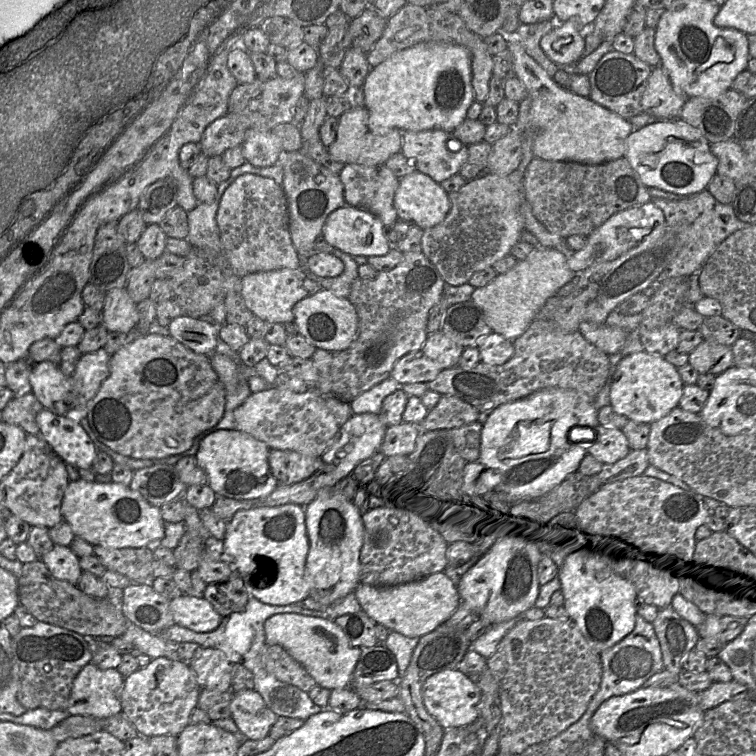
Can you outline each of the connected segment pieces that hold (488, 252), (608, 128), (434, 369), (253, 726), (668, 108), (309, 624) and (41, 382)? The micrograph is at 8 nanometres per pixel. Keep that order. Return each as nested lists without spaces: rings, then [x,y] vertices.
[[[515,169],[508,175],[489,173],[468,180],[458,190],[448,193],[451,208],[443,221],[423,232],[421,252],[435,266],[445,284],[462,285],[472,275],[493,266],[510,254],[521,239],[524,172]]]
[[[507,37],[514,74],[531,98],[530,120],[534,127],[533,155],[551,161],[601,164],[625,154],[625,140],[633,131],[631,122],[617,113],[560,86],[531,56],[518,39]]]
[[[419,350],[398,359],[390,377],[401,384],[428,383],[433,381],[442,370],[437,363]]]
[[[254,689],[234,693],[230,711],[240,734],[249,740],[267,737],[278,718]]]
[[[660,64],[652,67],[641,97],[642,111],[657,119],[676,119],[688,97],[675,88],[665,68]]]
[[[281,613],[265,621],[264,631],[266,644],[283,647],[314,678],[317,686],[330,690],[350,686],[362,648],[354,646],[334,620]]]
[[[44,361],[34,363],[30,374],[31,392],[43,409],[66,416],[70,407],[66,404],[66,393],[72,388],[71,375],[65,375],[57,363]]]

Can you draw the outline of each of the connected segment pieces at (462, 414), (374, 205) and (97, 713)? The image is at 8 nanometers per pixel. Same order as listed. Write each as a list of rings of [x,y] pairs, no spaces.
[[[442,395],[417,425],[421,431],[450,429],[478,421],[479,411],[471,404],[451,395]]]
[[[344,164],[339,177],[346,204],[372,213],[384,226],[398,219],[394,196],[400,179],[385,164]]]
[[[92,663],[87,664],[75,677],[70,697],[64,711],[70,716],[91,716],[108,718],[121,712],[120,689],[123,677],[117,669],[101,669]]]

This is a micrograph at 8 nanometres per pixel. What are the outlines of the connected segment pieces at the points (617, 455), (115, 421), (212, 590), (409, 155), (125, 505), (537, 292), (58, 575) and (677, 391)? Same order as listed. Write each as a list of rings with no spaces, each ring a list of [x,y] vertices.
[[[598,425],[596,439],[588,453],[603,464],[614,463],[630,451],[626,436],[619,428]]]
[[[143,334],[112,355],[109,374],[101,384],[97,394],[88,404],[87,420],[96,439],[109,449],[135,459],[160,459],[176,455],[190,449],[195,439],[203,432],[213,428],[222,419],[226,407],[226,389],[214,370],[210,355],[198,354],[171,335]]]
[[[226,581],[208,584],[203,598],[212,605],[219,615],[225,618],[230,614],[243,611],[250,598],[250,593],[248,590],[237,591],[231,581]]]
[[[440,129],[403,131],[402,154],[418,170],[441,183],[459,173],[468,158],[468,146]]]
[[[82,479],[70,481],[62,504],[61,514],[76,537],[93,546],[109,548],[148,547],[154,549],[164,537],[165,522],[160,507],[152,506],[129,486],[109,482],[96,483]]]
[[[534,247],[524,259],[518,260],[508,271],[498,274],[490,283],[475,288],[471,299],[484,312],[484,318],[492,332],[513,341],[522,335],[546,300],[574,276],[567,263],[568,255],[555,249]]]
[[[54,545],[41,560],[56,579],[78,585],[83,571],[80,568],[79,557],[70,546]]]
[[[646,351],[634,352],[623,357],[616,365],[609,404],[616,413],[629,420],[651,424],[679,405],[683,388],[678,368],[664,357]]]

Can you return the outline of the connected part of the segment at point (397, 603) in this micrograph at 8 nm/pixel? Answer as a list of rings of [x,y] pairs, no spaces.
[[[443,571],[398,586],[376,587],[359,583],[355,595],[362,610],[377,624],[407,637],[421,637],[435,630],[447,621],[461,602],[457,585]]]

